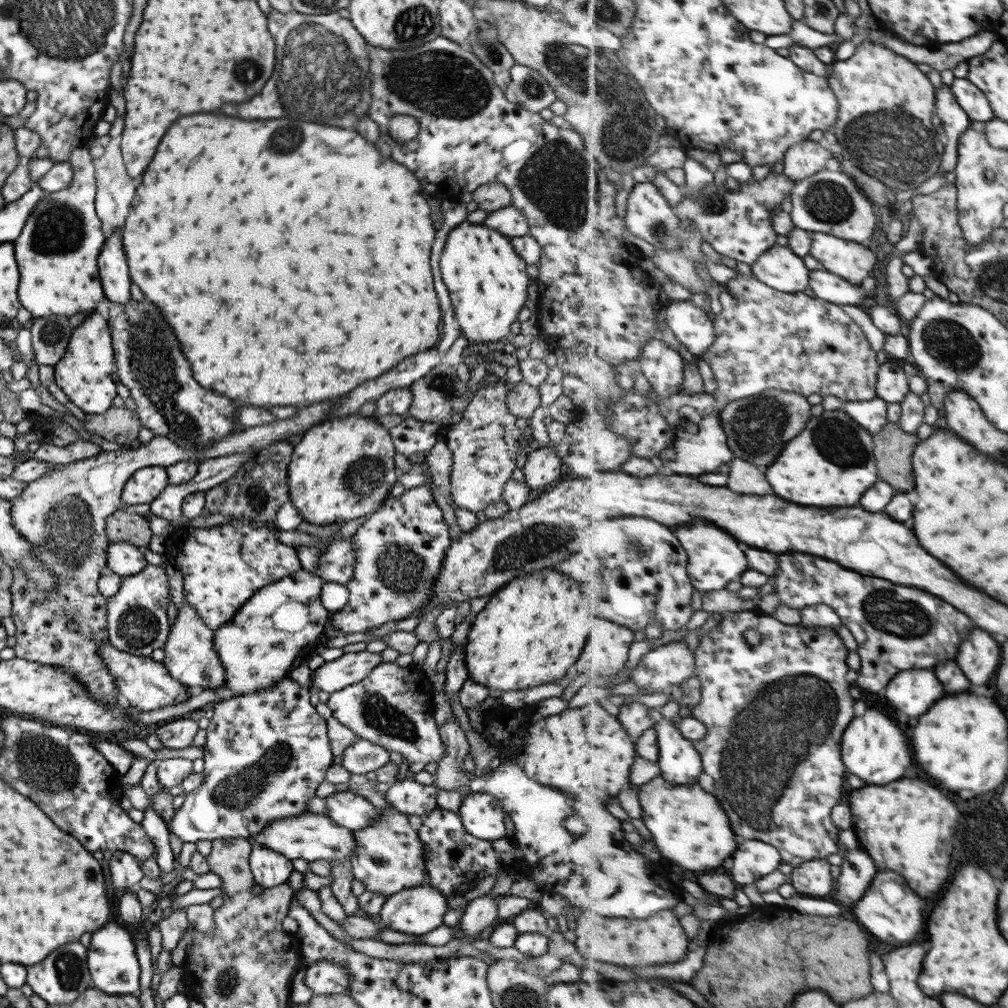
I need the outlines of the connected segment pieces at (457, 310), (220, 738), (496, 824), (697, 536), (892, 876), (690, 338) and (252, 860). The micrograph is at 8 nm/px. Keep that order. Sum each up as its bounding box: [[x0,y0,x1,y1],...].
[[439,217,530,344],[167,677,335,843],[458,792,504,842],[673,520,749,593],[851,871,925,942],[663,301,715,357],[248,845,293,889]]

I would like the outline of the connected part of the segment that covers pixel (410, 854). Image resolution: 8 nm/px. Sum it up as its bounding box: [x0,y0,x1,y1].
[347,805,427,898]

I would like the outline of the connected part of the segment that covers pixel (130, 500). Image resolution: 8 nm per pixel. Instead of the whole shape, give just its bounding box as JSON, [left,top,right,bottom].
[120,466,167,508]

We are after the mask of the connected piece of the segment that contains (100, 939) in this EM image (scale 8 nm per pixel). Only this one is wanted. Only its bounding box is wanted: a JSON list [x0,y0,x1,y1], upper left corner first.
[86,922,140,995]

